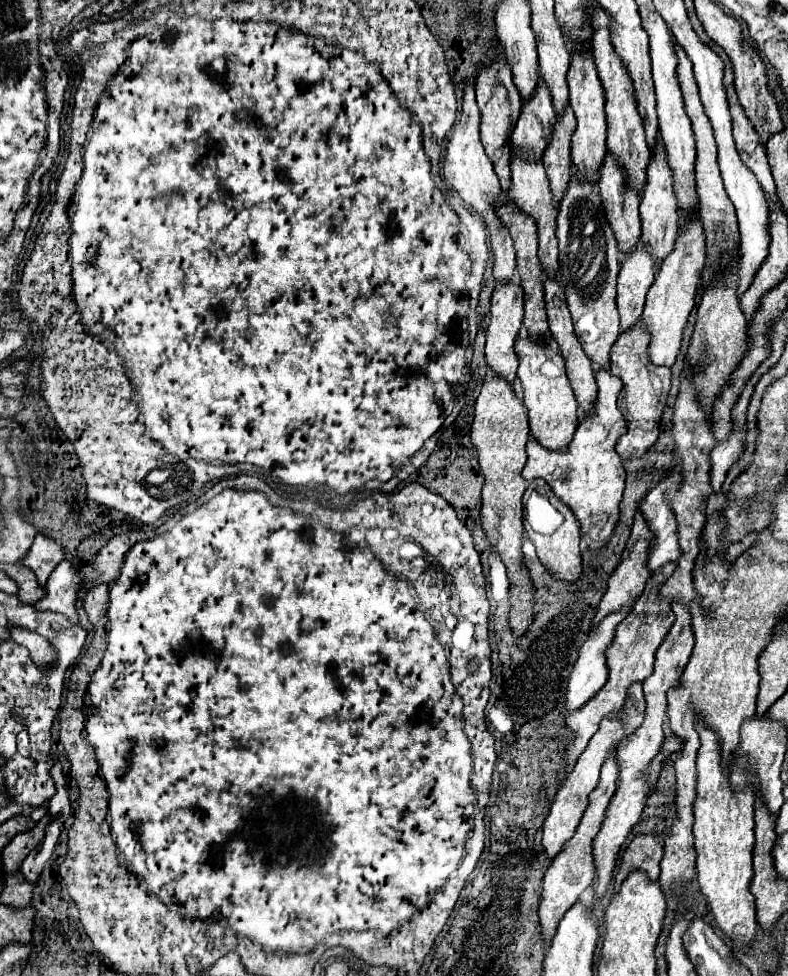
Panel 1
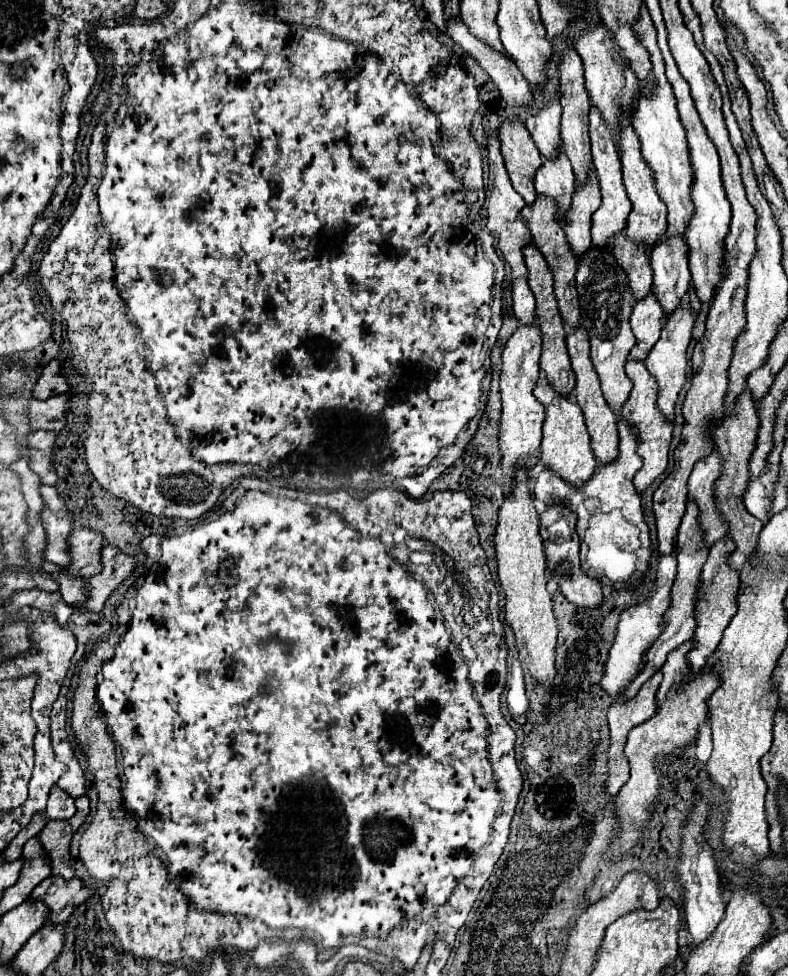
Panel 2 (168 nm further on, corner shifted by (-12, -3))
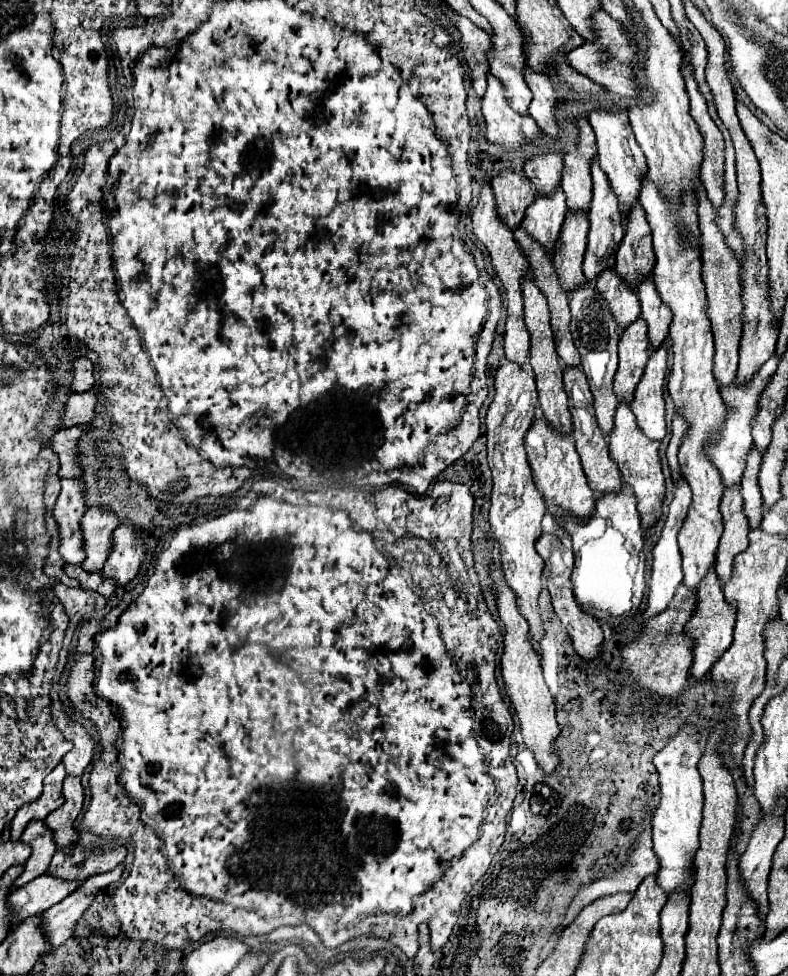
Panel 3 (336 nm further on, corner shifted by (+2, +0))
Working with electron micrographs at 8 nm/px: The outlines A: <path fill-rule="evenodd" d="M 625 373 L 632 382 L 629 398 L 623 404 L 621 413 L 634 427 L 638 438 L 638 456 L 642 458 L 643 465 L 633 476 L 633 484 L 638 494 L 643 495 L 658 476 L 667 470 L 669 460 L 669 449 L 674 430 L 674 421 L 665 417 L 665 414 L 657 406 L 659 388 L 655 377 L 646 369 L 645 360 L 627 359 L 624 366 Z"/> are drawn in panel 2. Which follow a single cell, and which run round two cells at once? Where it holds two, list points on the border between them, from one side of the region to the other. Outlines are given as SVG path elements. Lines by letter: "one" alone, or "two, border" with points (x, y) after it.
A: one

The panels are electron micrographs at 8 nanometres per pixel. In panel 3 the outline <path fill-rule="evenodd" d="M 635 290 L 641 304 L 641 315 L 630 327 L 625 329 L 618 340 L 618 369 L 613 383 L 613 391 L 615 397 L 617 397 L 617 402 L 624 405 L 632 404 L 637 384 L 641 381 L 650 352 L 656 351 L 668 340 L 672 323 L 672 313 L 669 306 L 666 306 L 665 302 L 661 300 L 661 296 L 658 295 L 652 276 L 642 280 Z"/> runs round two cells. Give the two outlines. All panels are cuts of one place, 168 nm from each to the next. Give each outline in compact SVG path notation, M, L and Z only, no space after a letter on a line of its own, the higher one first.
M652 276L642 280L636 287L636 294L641 304L641 317L647 324L647 337L650 352L662 347L668 340L669 329L672 323L672 313L669 306L661 300Z
M640 316L618 340L618 369L613 391L619 404L632 404L637 384L650 357L649 345L647 324Z

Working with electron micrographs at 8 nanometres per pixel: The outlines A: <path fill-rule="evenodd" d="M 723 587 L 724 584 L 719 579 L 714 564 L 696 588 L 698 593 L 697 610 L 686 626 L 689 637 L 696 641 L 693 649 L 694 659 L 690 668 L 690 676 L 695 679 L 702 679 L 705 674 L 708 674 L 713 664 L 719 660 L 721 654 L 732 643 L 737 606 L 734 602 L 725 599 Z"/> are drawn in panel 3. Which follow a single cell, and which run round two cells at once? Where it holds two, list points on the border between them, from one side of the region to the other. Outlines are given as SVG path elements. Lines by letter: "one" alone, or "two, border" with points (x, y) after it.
A: one

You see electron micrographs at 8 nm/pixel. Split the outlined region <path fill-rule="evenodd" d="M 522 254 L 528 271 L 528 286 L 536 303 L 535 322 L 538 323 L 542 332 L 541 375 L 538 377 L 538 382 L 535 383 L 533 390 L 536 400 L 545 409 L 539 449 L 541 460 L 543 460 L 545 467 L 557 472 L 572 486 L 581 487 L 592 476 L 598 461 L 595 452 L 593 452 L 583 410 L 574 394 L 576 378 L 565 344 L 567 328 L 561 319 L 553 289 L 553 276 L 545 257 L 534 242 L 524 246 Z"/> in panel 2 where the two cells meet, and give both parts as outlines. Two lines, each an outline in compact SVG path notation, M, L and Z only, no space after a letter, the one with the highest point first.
M532 242L522 248L524 262L528 271L528 286L535 298L535 322L538 323L542 332L542 352L540 356L540 371L544 377L547 377L552 386L559 394L570 394L574 391L576 384L575 374L573 373L570 356L565 344L567 328L562 322L558 303L554 293L554 280L551 270L545 257L537 248L536 243Z
M541 374L538 377L538 382L535 383L533 395L545 409L539 449L543 465L557 472L572 486L581 487L592 476L598 461L595 452L593 452L583 410L576 400L574 391L568 395L559 394L547 377Z

